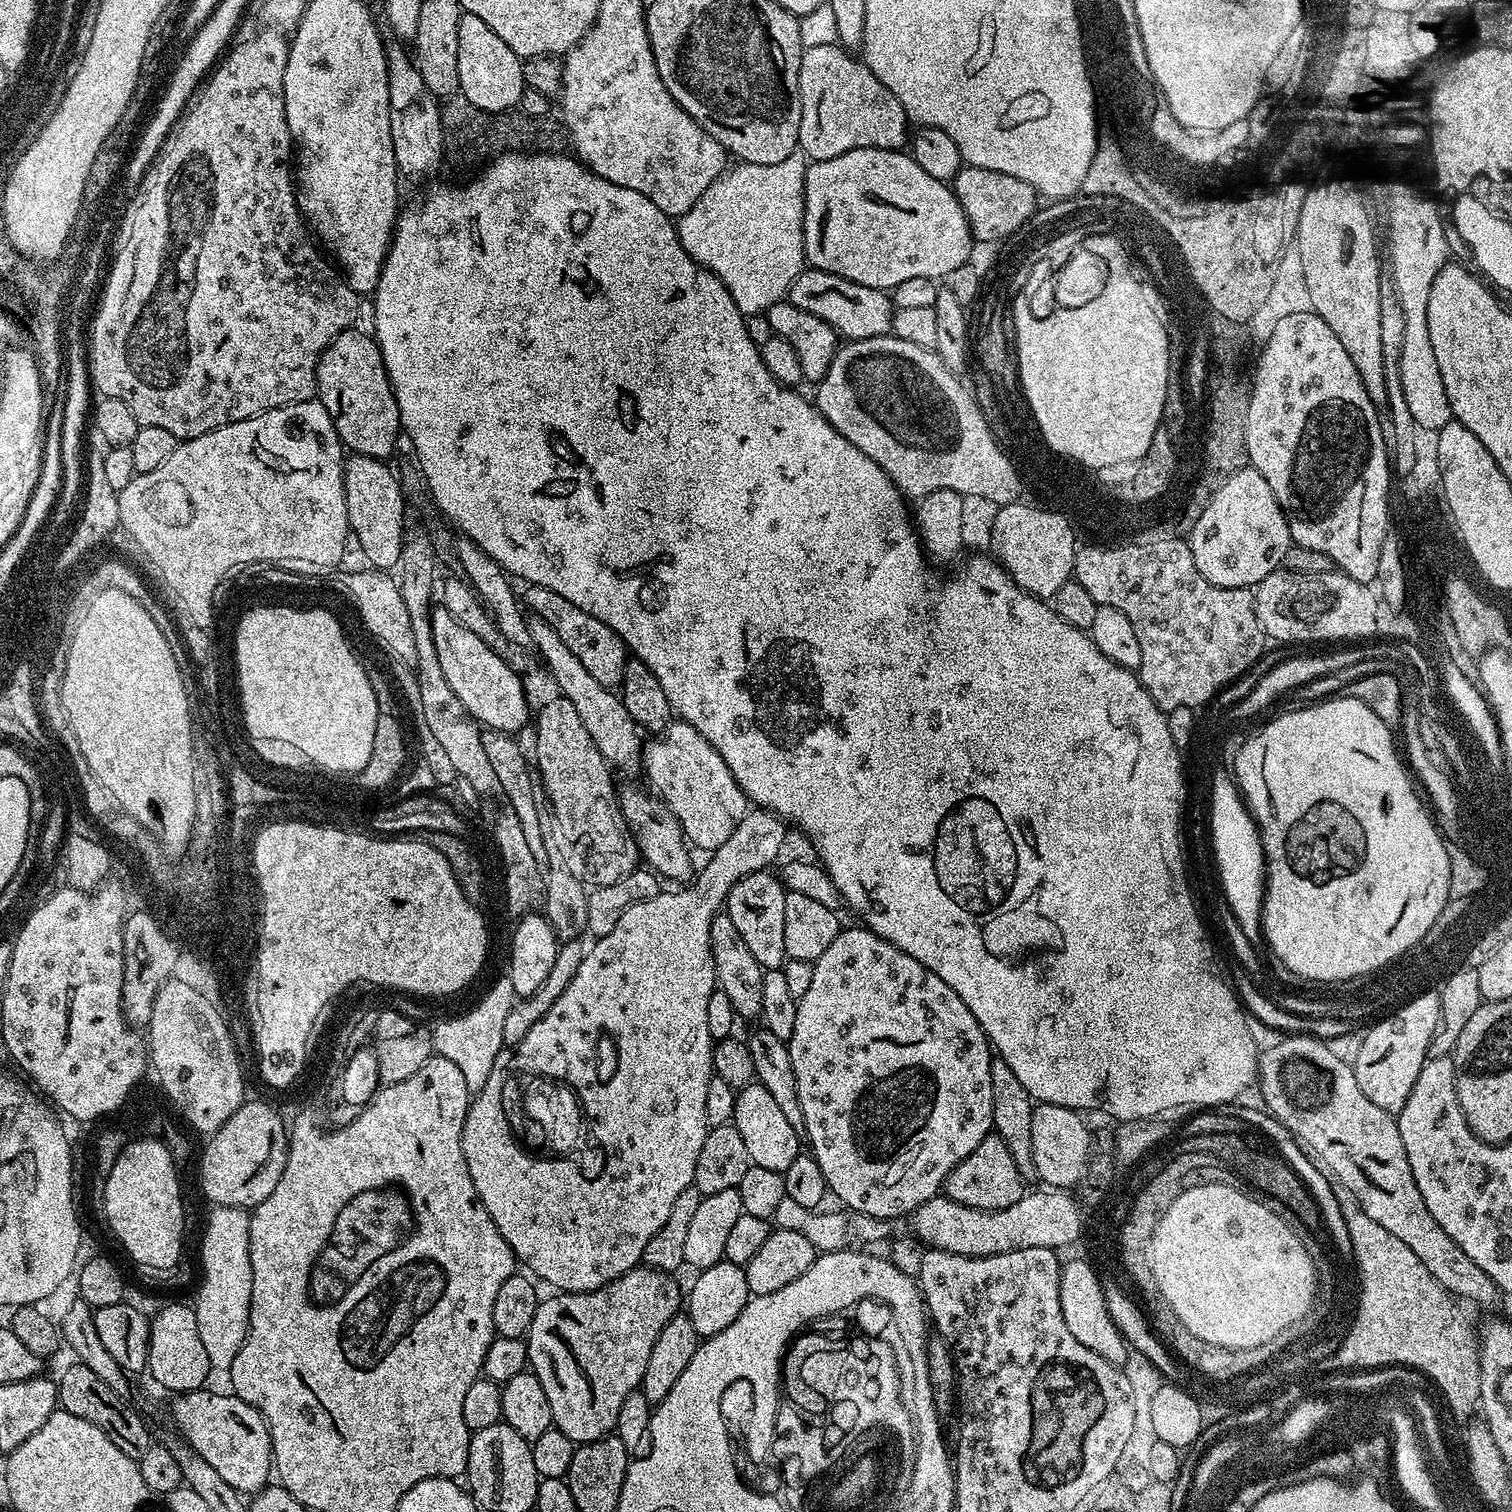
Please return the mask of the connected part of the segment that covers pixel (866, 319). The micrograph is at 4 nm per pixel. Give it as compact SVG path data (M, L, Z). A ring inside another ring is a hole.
M805 267L798 278L794 278L786 298L794 306L814 314L814 318L822 318L822 322L830 325L837 337L845 341L878 338L887 336L892 331L894 309L887 291L850 282L850 278L842 278L826 270Z

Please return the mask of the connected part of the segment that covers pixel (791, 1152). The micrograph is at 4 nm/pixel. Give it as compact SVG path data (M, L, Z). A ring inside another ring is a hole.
M758 1082L750 1083L737 1091L732 1123L736 1125L738 1134L742 1134L742 1142L752 1164L784 1173L790 1162L802 1155L801 1133L796 1132L794 1126L790 1126L786 1114L782 1114L782 1109L774 1103L774 1097L766 1091L766 1086Z

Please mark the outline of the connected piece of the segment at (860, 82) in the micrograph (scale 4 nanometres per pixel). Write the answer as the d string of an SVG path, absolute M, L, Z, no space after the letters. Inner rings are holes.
M836 44L810 46L800 54L798 94L800 95L799 151L809 161L838 158L850 150L881 148L895 152L910 140L908 112L878 82L863 59L856 60Z

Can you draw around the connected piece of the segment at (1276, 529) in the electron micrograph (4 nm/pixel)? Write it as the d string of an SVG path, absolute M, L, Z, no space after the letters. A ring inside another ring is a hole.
M1243 466L1213 491L1201 516L1194 522L1190 543L1194 554L1194 566L1198 566L1202 578L1214 582L1214 586L1223 588L1255 587L1283 563L1285 554L1292 545L1289 524L1285 520L1284 512L1278 506L1266 478L1251 466Z

